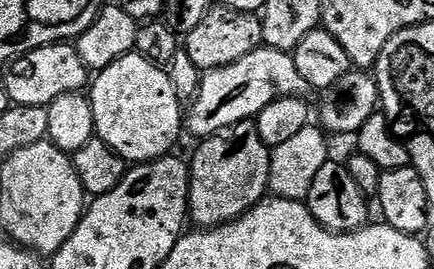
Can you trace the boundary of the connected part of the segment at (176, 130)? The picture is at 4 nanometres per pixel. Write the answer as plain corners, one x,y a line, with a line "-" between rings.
136,51
128,53
123,55
123,59
115,59
111,67
100,70
92,78
87,96
93,104
96,140
107,143
107,147
111,147
111,151
118,153
125,162
157,161
161,157
170,156
176,150
173,148
181,137
181,129
183,133
183,101
175,95
175,87
171,87
171,79
162,66
147,63
147,59
140,57

